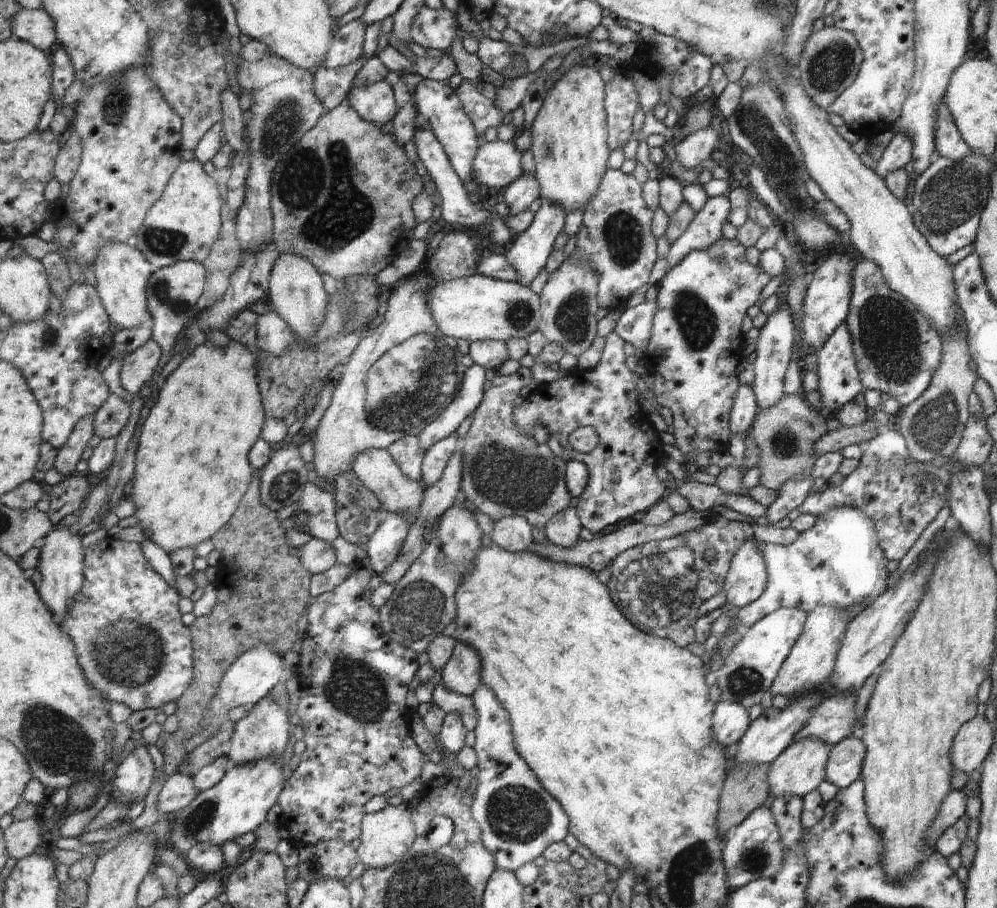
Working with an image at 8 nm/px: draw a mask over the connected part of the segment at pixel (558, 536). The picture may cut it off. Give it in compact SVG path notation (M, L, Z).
M570 507L549 522L545 534L555 545L572 548L581 539L584 527L577 507Z

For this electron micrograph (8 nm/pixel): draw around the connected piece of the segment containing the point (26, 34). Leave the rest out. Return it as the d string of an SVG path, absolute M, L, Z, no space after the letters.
M23 8L14 20L14 28L15 38L34 43L47 53L59 46L56 21L46 8Z

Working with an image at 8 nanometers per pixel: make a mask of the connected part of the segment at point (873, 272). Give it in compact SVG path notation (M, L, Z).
M861 259L855 266L845 323L851 336L855 363L864 390L886 392L890 397L894 397L902 408L924 394L941 363L941 334L910 301L887 285L878 265L870 259Z

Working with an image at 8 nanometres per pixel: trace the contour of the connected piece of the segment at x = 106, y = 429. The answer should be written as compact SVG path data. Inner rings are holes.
M112 393L106 404L95 414L97 434L102 439L113 439L124 432L132 418L132 403Z

